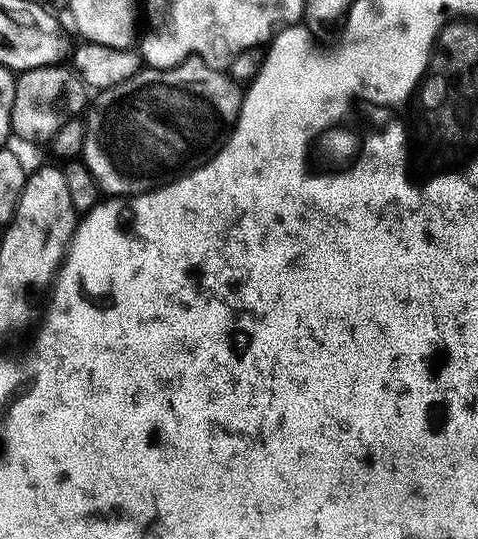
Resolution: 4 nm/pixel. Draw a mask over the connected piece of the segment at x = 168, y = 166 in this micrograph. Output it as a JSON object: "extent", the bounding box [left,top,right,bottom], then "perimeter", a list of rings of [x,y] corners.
{"extent":[80,58,243,198],"perimeter":[[[190,58],[184,60],[181,64],[175,65],[173,68],[142,67],[141,71],[135,73],[131,78],[127,78],[125,82],[119,82],[119,86],[102,88],[94,95],[97,96],[94,100],[92,97],[88,101],[83,113],[85,141],[81,147],[80,159],[83,161],[85,167],[89,169],[89,173],[97,179],[102,193],[108,194],[110,197],[124,198],[127,196],[137,196],[141,192],[152,192],[155,188],[162,188],[164,184],[169,184],[173,180],[179,179],[180,176],[186,176],[188,172],[194,172],[199,166],[203,166],[213,157],[213,153],[217,151],[219,145],[222,143],[223,133],[226,130],[232,129],[233,123],[237,120],[237,114],[241,109],[242,95],[243,92],[239,87],[238,81],[229,79],[224,71],[206,64],[204,60]]]}

